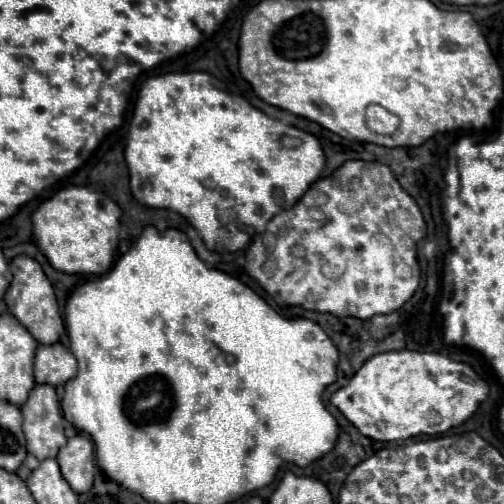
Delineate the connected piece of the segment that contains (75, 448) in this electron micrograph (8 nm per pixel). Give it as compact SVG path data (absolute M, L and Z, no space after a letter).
M77 434L67 440L61 448L61 476L69 482L69 486L81 494L89 492L93 486L93 470L95 470L95 454L93 444L85 434Z

